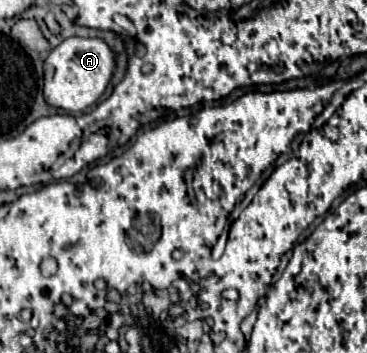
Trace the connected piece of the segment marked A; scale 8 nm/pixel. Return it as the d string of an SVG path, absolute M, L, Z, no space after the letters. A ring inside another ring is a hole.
M68 37L64 39L44 63L44 97L52 107L66 111L84 111L94 105L106 91L116 69L116 53L98 37Z

